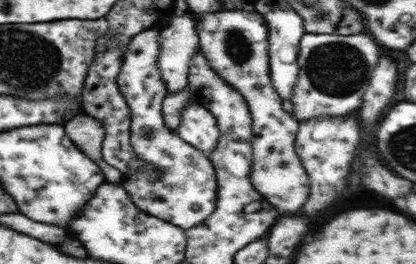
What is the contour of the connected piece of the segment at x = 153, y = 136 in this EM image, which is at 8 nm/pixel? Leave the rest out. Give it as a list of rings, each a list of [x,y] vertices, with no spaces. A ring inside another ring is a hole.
[[[159,27],[135,34],[125,48],[117,84],[131,109],[131,148],[137,160],[152,165],[155,180],[143,172],[135,172],[126,176],[121,185],[131,196],[131,200],[137,202],[137,208],[147,210],[149,216],[157,216],[181,228],[193,228],[215,210],[217,178],[208,154],[185,142],[175,130],[171,130],[165,124],[162,104],[167,87],[157,67],[159,52]]]

